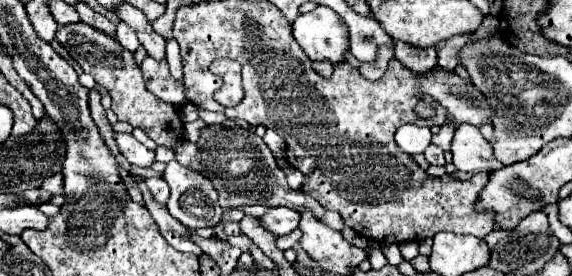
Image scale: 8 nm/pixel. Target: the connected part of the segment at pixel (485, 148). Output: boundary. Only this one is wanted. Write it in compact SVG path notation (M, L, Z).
M459 124L451 142L453 164L457 170L477 170L493 164L491 144L473 124Z

